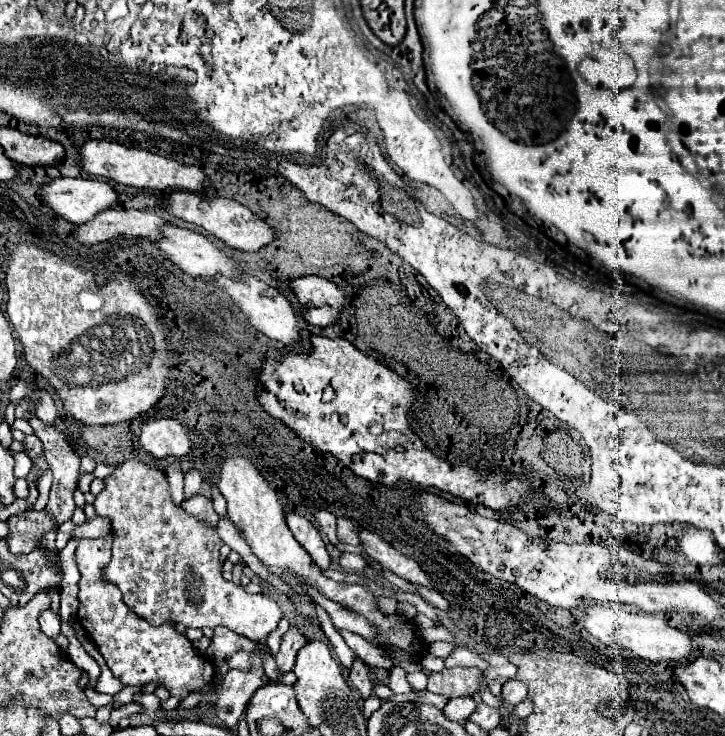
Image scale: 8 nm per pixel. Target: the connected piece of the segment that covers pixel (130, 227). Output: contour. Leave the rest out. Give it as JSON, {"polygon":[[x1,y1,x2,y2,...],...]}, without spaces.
{"polygon":[[108,209,98,213,92,221,78,225,76,239,84,245,94,245,112,237,148,237,160,241,160,229,168,225,152,211,140,209]]}

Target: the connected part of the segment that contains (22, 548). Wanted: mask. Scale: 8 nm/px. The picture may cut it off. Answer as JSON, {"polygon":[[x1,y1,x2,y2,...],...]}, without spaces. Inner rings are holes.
{"polygon":[[30,509,22,515,10,517,8,525,8,549,12,553,30,553,36,549,38,541,42,541,44,535,56,527,56,519,46,509]]}

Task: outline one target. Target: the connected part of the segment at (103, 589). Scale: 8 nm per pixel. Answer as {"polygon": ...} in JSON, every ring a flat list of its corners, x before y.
{"polygon":[[112,535,100,539,82,539,74,557,80,571,78,611,82,611,82,627,96,643,98,651,106,659,106,665,124,685,142,687,146,683,158,683,178,699,204,691,214,681,214,663,200,655,192,647,190,639,172,625,172,621,164,625,152,625,150,621,144,621,144,617,132,613,122,601,120,591,102,579,102,569,110,561,110,547]]}

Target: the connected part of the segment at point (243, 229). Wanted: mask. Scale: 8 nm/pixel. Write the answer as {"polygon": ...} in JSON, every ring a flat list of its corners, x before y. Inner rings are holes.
{"polygon":[[172,191,164,201,164,209,188,223,204,227,208,233,216,235,226,245,236,247,240,251,258,251,264,245,272,243,276,235,266,219,254,215,246,205,224,197,206,197,202,193,192,193,192,191]]}

